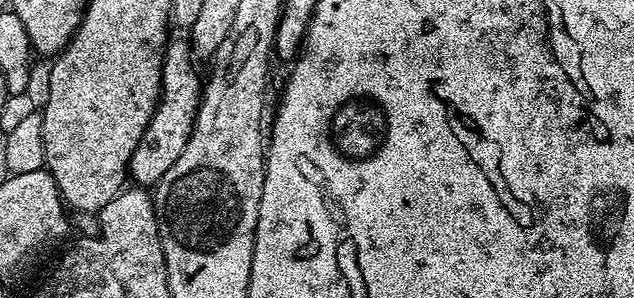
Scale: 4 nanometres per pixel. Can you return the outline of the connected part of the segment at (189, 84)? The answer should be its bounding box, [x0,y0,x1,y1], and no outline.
[128,38,203,188]

